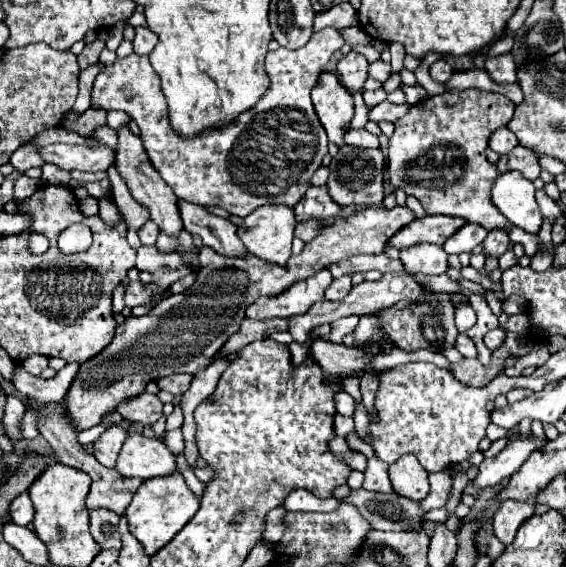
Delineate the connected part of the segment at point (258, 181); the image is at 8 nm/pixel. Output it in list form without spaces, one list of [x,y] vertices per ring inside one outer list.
[[[326,27],[316,31],[302,49],[288,51],[280,47],[270,51],[264,63],[270,89],[258,103],[238,115],[238,121],[218,129],[204,129],[194,137],[182,137],[170,125],[166,95],[162,93],[158,73],[154,73],[148,55],[132,53],[104,67],[92,87],[92,105],[106,111],[122,109],[138,123],[152,165],[184,201],[204,207],[220,205],[238,217],[246,217],[268,203],[294,207],[310,187],[310,177],[328,153],[326,131],[314,113],[310,91],[326,69],[332,53],[342,45],[344,39],[340,33]]]

